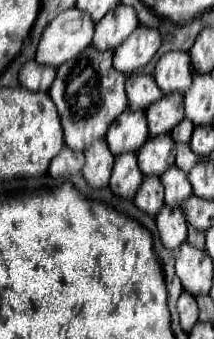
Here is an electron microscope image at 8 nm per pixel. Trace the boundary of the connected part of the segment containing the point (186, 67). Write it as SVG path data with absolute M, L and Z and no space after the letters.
M170 51L162 55L154 69L154 79L164 93L184 93L192 85L194 69L186 51Z

